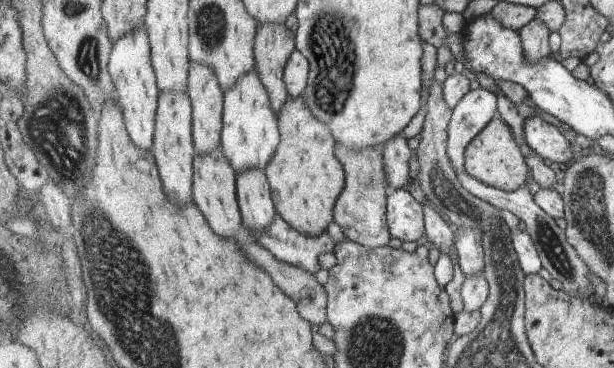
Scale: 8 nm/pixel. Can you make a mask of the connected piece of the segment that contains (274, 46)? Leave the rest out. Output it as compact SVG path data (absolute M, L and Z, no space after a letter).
M262 23L255 40L256 68L278 114L290 98L284 75L290 56L297 49L295 37L296 33L285 23Z

